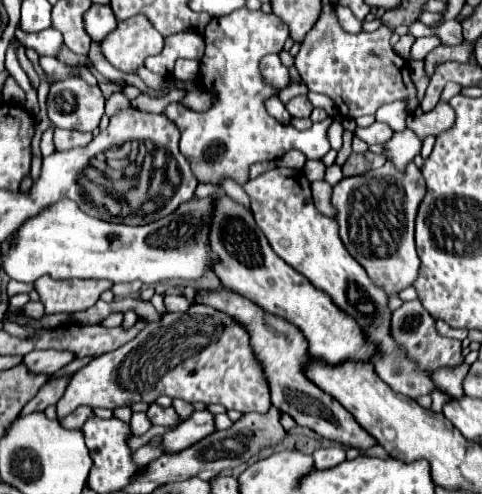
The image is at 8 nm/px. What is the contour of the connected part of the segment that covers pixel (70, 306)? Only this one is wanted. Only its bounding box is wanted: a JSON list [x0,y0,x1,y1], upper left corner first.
[35,276,111,314]

